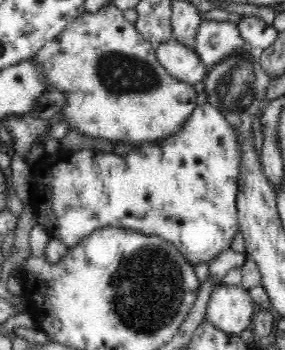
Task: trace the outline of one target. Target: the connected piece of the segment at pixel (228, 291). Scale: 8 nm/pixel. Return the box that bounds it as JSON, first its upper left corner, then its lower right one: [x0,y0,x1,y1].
[204,285,257,334]

